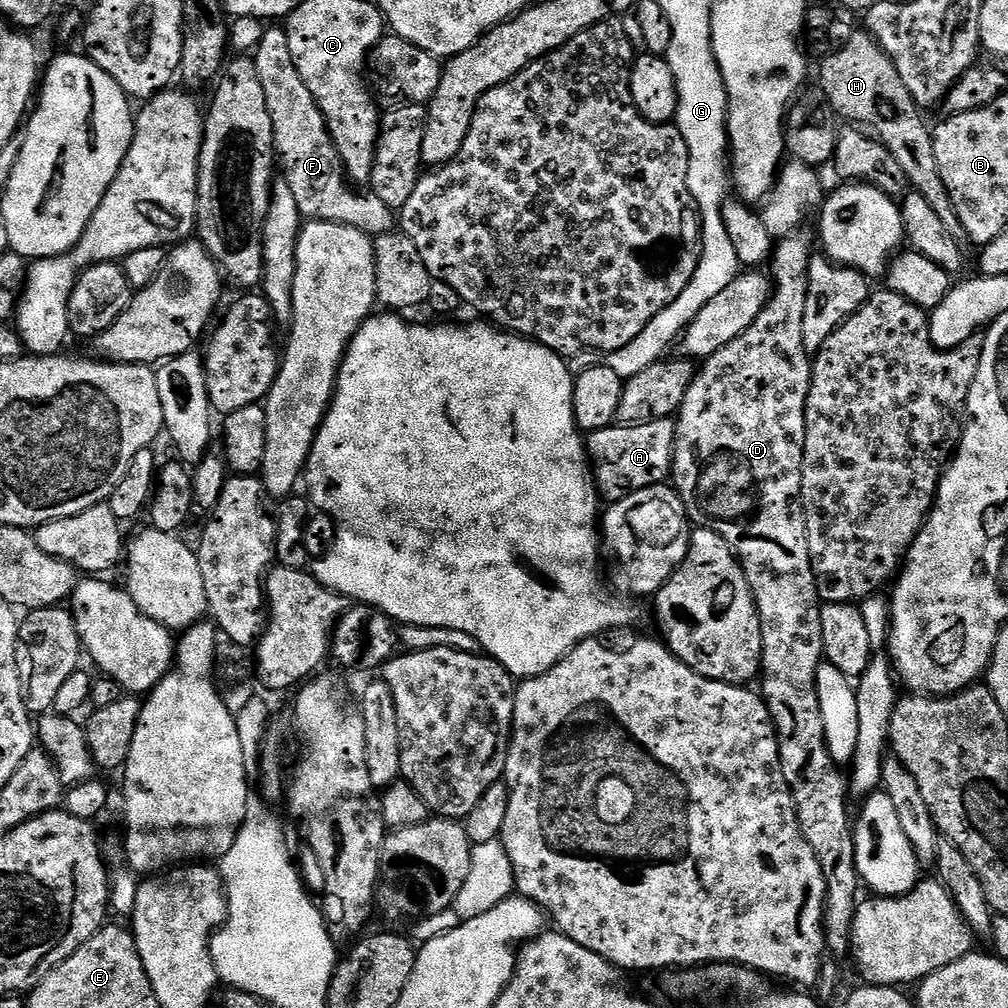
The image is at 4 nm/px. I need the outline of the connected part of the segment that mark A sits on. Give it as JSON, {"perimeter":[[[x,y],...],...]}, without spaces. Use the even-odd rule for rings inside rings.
{"perimeter":[[[669,418],[645,424],[614,422],[609,428],[587,433],[586,447],[597,493],[608,502],[621,500],[638,490],[646,490],[646,486],[663,484],[671,477],[676,450],[676,421]]]}

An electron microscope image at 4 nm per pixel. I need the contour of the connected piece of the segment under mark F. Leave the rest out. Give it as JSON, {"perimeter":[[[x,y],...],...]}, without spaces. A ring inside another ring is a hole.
{"perimeter":[[[280,26],[265,27],[262,34],[262,42],[254,50],[254,59],[258,78],[262,81],[262,90],[266,93],[266,110],[270,110],[270,122],[274,126],[274,142],[279,167],[284,167],[282,179],[290,186],[290,191],[298,201],[298,210],[305,221],[321,220],[322,222],[334,222],[354,226],[373,238],[393,231],[398,224],[397,213],[386,202],[382,202],[371,194],[363,196],[350,183],[344,164],[340,160],[340,154],[336,149],[336,143],[328,129],[328,119],[322,114],[314,94],[302,82],[302,74],[298,74],[298,66],[294,66],[294,57],[290,54],[290,38],[287,31]]]}

